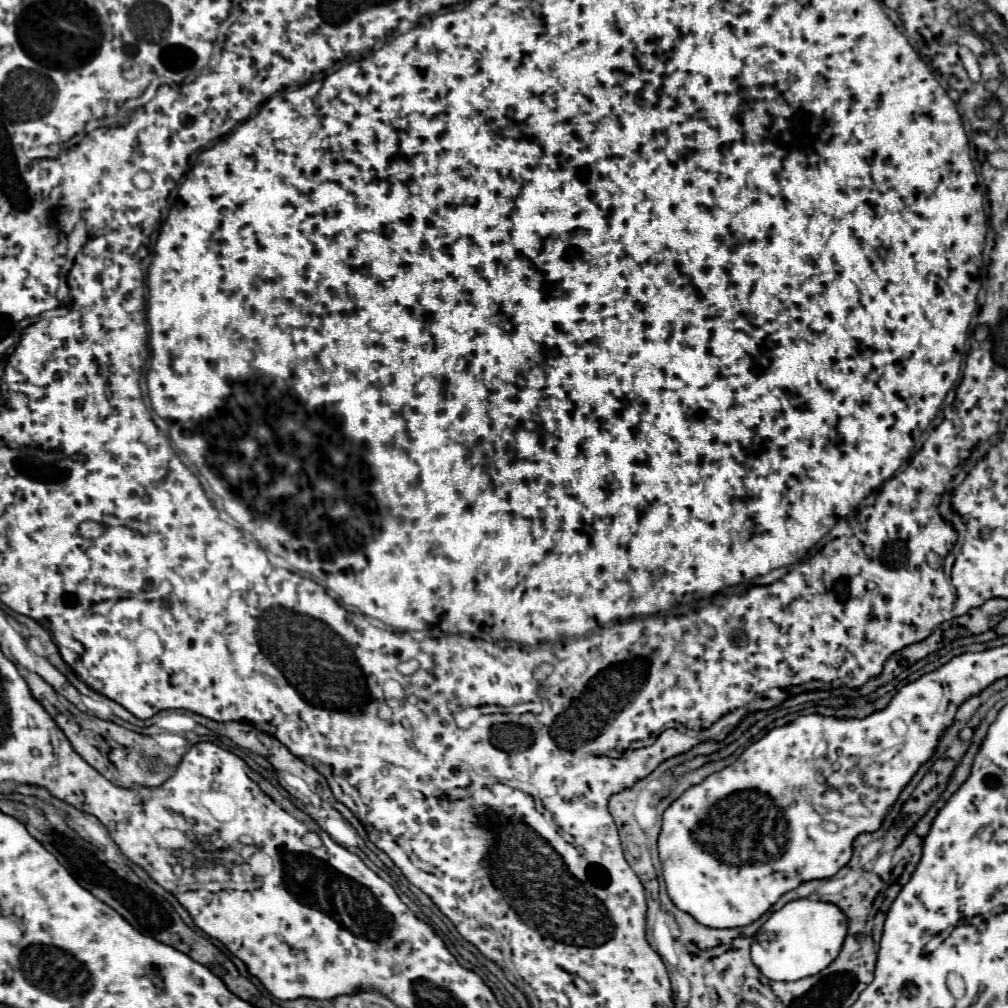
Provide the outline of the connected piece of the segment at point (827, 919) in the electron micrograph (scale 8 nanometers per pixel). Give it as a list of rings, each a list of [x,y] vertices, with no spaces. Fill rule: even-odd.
[[[810,898],[792,900],[762,924],[752,942],[752,962],[768,978],[778,982],[800,980],[822,972],[840,952],[848,930],[842,910],[828,902]]]

